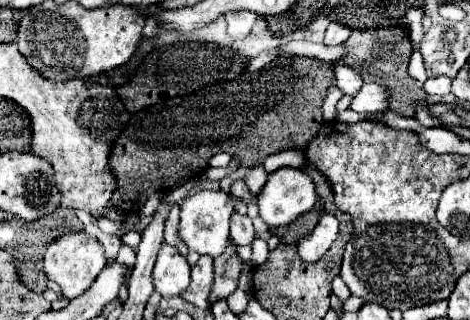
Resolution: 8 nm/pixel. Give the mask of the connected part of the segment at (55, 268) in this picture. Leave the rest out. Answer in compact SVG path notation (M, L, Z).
M72 231L72 233L64 233L58 239L54 239L44 255L44 273L50 281L58 283L62 293L68 299L76 299L78 295L82 295L84 291L88 291L88 287L94 283L94 279L98 277L98 273L104 269L106 265L106 255L104 255L104 247L102 243L88 235L86 231Z

